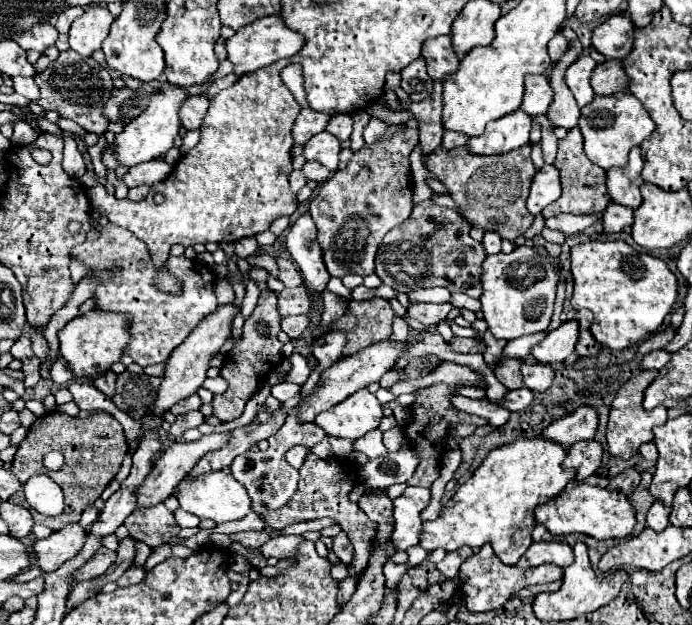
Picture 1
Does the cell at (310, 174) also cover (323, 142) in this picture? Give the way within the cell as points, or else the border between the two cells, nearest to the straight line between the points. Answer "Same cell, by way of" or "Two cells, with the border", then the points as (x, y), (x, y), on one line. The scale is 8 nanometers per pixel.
Two cells, with the border (308, 161), (320, 162), (323, 166), (325, 166), (326, 169), (329, 169), (332, 173)

